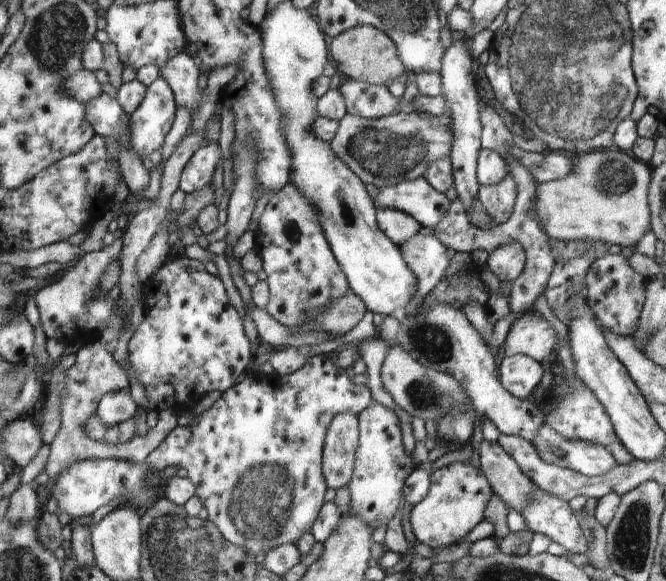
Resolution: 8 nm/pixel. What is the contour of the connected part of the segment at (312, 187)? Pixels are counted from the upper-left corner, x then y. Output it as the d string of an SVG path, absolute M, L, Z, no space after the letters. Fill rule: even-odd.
M291 1L281 3L272 11L268 9L260 26L263 31L263 54L267 78L284 114L283 129L293 154L290 183L296 185L316 206L325 235L339 266L347 276L351 292L358 295L366 304L367 310L374 314L384 314L386 317L403 314L403 310L410 304L418 287L414 272L406 262L400 246L392 243L378 224L374 200L368 195L359 176L331 150L330 144L321 142L311 135L311 125L314 116L317 116L314 114L317 112L317 100L311 94L311 86L322 74L328 62L328 50L326 50L326 40L322 36L322 28L318 28L319 24L310 18L308 11L296 9Z

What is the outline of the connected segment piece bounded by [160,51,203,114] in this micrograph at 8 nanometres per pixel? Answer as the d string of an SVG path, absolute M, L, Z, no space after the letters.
M186 51L173 57L162 69L160 75L175 92L176 103L183 109L194 113L203 100L203 91L198 88L201 74L197 62Z

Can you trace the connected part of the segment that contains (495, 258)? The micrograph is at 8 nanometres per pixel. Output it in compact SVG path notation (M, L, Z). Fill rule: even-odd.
M517 241L506 243L492 250L486 266L501 282L516 281L524 271L527 257L522 245Z

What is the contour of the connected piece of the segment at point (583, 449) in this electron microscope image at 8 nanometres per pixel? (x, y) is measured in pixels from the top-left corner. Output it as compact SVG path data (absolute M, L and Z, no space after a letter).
M546 423L530 442L543 462L588 477L603 476L618 466L615 456L606 447L585 441L568 441Z

